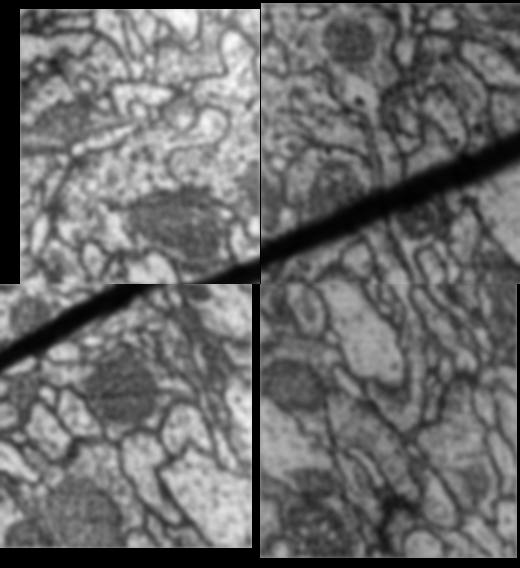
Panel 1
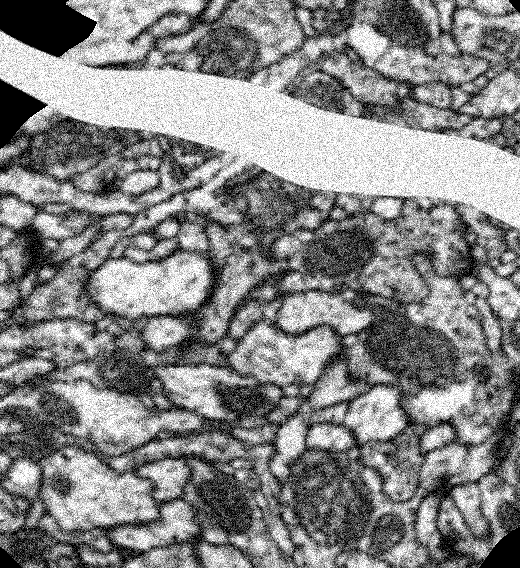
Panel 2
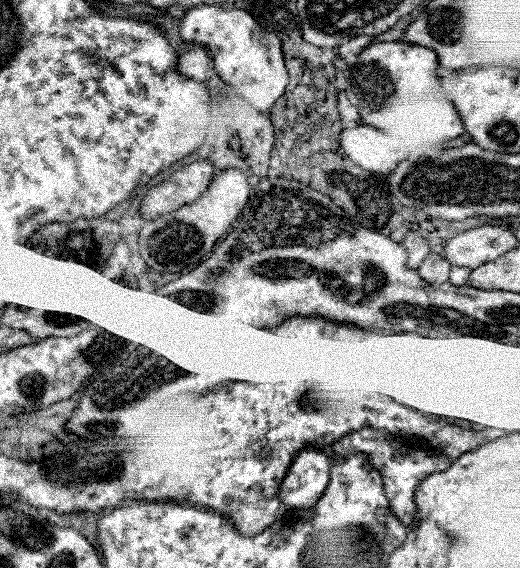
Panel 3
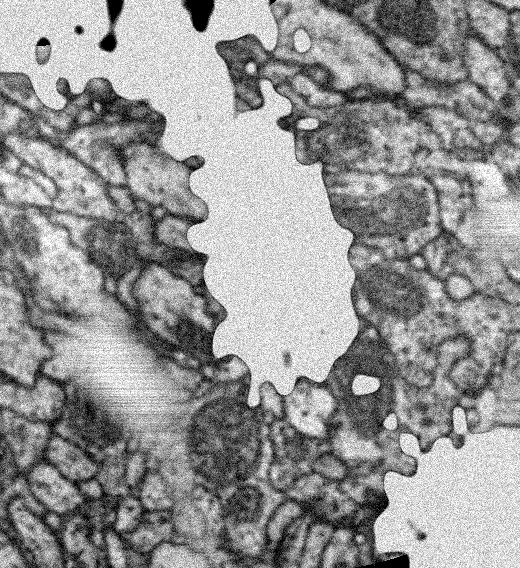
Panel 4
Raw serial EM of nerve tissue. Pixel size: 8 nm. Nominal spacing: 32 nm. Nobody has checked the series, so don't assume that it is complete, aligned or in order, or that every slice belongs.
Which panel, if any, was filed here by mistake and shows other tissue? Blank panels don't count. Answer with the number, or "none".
3

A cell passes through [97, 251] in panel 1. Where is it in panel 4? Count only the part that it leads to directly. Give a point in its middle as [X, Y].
[328, 467]

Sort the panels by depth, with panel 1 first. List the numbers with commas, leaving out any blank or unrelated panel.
1, 4, 2

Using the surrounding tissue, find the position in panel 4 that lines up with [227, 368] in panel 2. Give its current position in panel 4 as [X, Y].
[201, 298]

